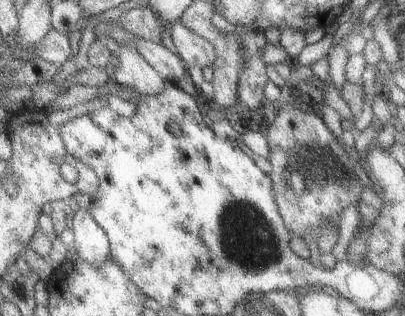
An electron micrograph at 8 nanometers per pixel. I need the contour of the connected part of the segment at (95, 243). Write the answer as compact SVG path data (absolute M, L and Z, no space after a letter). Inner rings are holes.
M84 208L72 213L73 242L69 249L77 259L91 267L100 266L108 257L108 239Z

